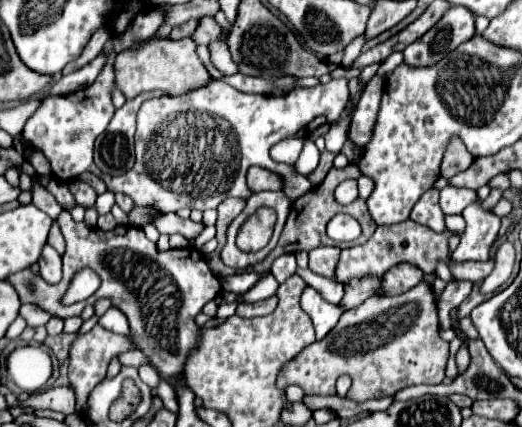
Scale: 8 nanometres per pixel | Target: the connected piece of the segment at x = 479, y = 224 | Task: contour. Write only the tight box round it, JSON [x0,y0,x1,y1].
[455,200,499,260]

